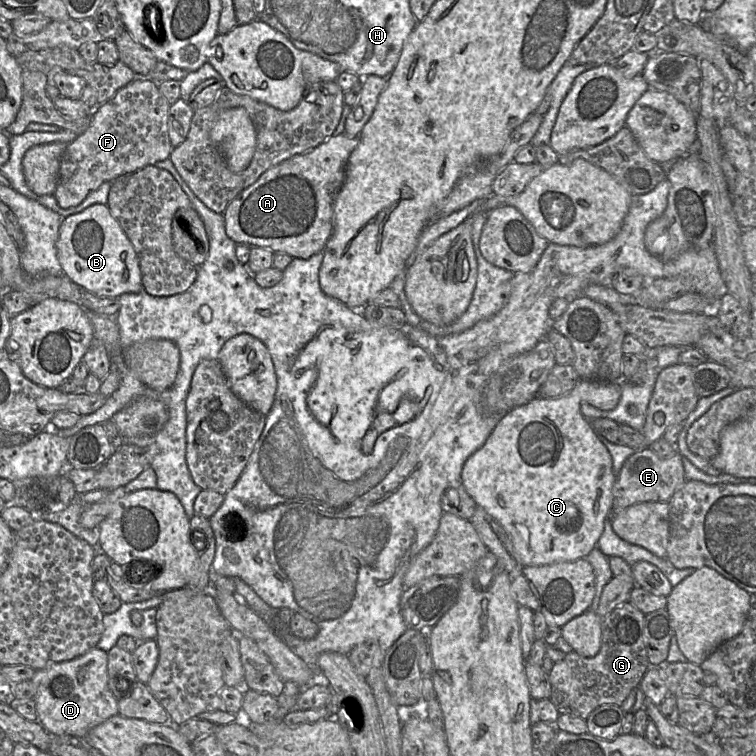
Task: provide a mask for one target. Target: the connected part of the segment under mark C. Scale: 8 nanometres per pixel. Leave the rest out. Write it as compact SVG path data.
M580 380L575 387L566 395L555 398L543 398L537 396L529 403L516 407L507 412L493 429L484 445L473 453L464 463L461 471L461 484L475 501L477 506L482 507L492 516L507 532L512 542L517 561L524 567L549 565L558 562L575 561L586 558L589 553L597 547L606 520L610 520L613 503L613 486L616 475L613 472L612 457L606 446L599 439L596 431L581 413L581 403L587 402L600 410L613 410L619 403L621 397L620 381L590 381Z

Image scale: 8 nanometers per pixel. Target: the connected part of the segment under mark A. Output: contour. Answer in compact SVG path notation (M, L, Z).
M332 135L310 151L269 168L222 213L227 236L236 244L265 247L292 258L308 259L323 251L333 231L334 200L344 183L350 154L358 144L358 137Z

